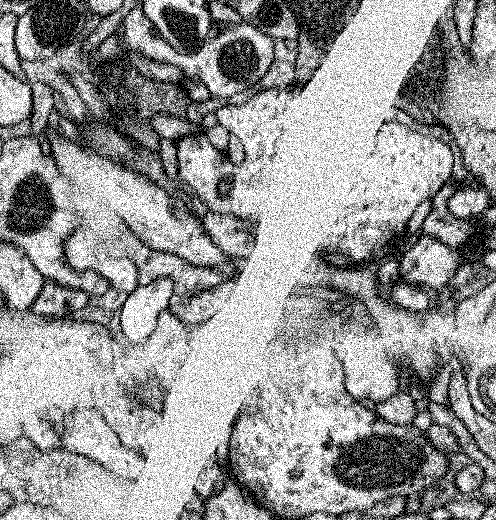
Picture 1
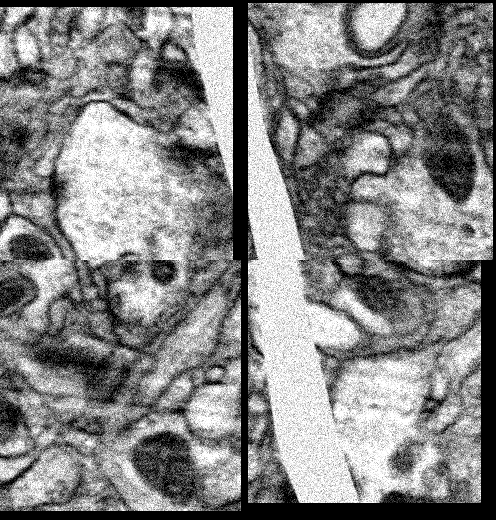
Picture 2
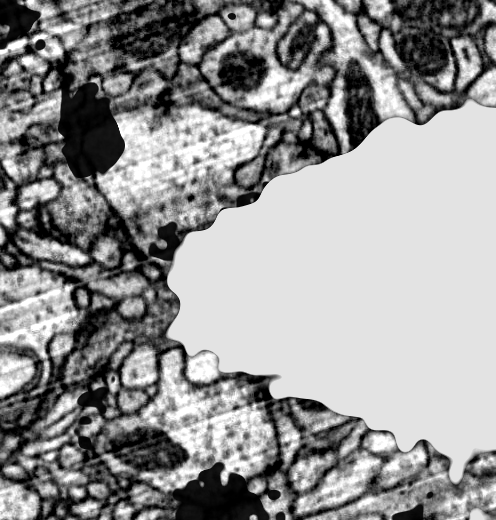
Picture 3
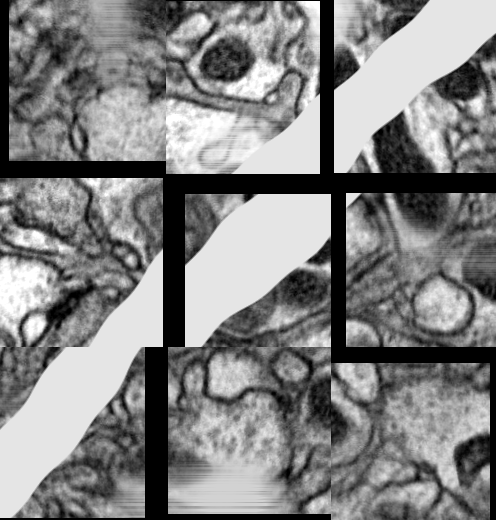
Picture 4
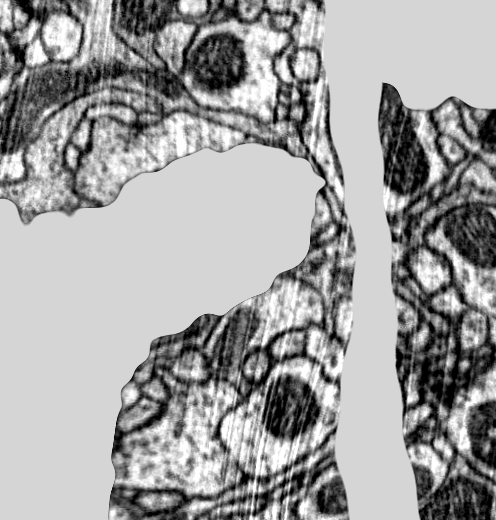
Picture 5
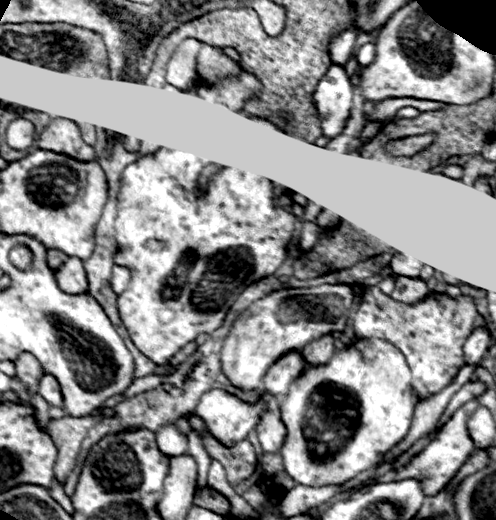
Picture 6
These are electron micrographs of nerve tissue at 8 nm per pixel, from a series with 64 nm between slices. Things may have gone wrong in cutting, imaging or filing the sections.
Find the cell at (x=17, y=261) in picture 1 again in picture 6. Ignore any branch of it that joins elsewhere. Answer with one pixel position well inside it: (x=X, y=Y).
(x=208, y=498)

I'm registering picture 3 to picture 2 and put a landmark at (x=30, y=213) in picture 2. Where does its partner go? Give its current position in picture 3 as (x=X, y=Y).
(x=196, y=80)

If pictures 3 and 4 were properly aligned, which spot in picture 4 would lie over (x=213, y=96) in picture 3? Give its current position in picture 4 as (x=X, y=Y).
(x=192, y=88)

